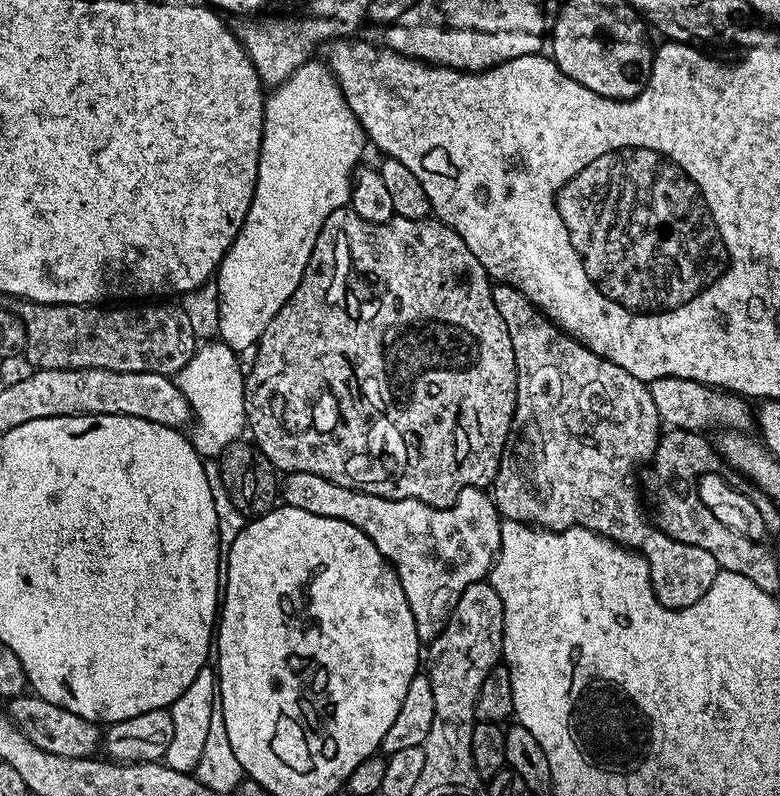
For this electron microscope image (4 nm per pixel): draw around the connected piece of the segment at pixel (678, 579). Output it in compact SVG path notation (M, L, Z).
M493 283L492 293L494 302L506 322L506 330L510 334L510 342L514 346L514 362L516 363L516 409L512 415L512 429L508 432L508 441L504 447L504 453L500 459L500 469L496 471L494 481L494 499L496 508L504 520L521 520L524 524L530 524L537 528L551 528L554 532L560 532L563 528L588 528L591 532L601 532L616 544L621 544L624 548L630 548L633 552L640 553L646 558L650 566L650 578L652 579L652 589L654 590L658 602L665 604L667 608L685 608L694 606L698 598L702 598L714 586L714 578L722 569L710 554L710 550L702 550L702 546L690 546L686 542L678 542L668 535L663 527L654 525L648 521L648 516L644 513L644 508L640 505L640 496L636 493L636 476L632 471L636 468L639 460L651 461L658 451L656 439L660 436L662 421L658 414L658 409L651 398L649 385L643 380L634 378L622 366L618 366L613 360L606 360L603 356L594 354L579 340L572 339L567 332L556 327L535 304L531 304L517 288L509 284Z

